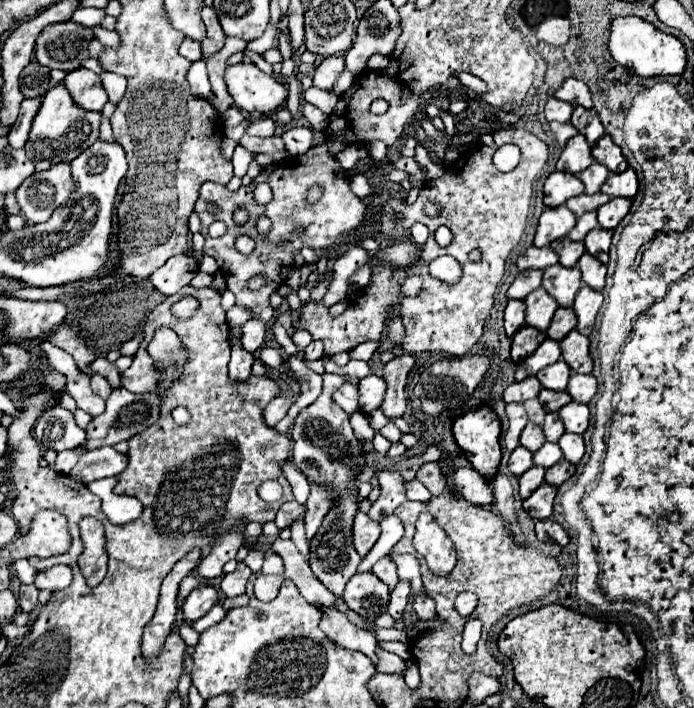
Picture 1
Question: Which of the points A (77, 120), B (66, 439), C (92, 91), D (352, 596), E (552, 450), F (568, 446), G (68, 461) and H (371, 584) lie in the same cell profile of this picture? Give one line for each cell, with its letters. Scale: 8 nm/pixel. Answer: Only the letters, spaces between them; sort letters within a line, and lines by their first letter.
A
B
C
D H
E
F
G

